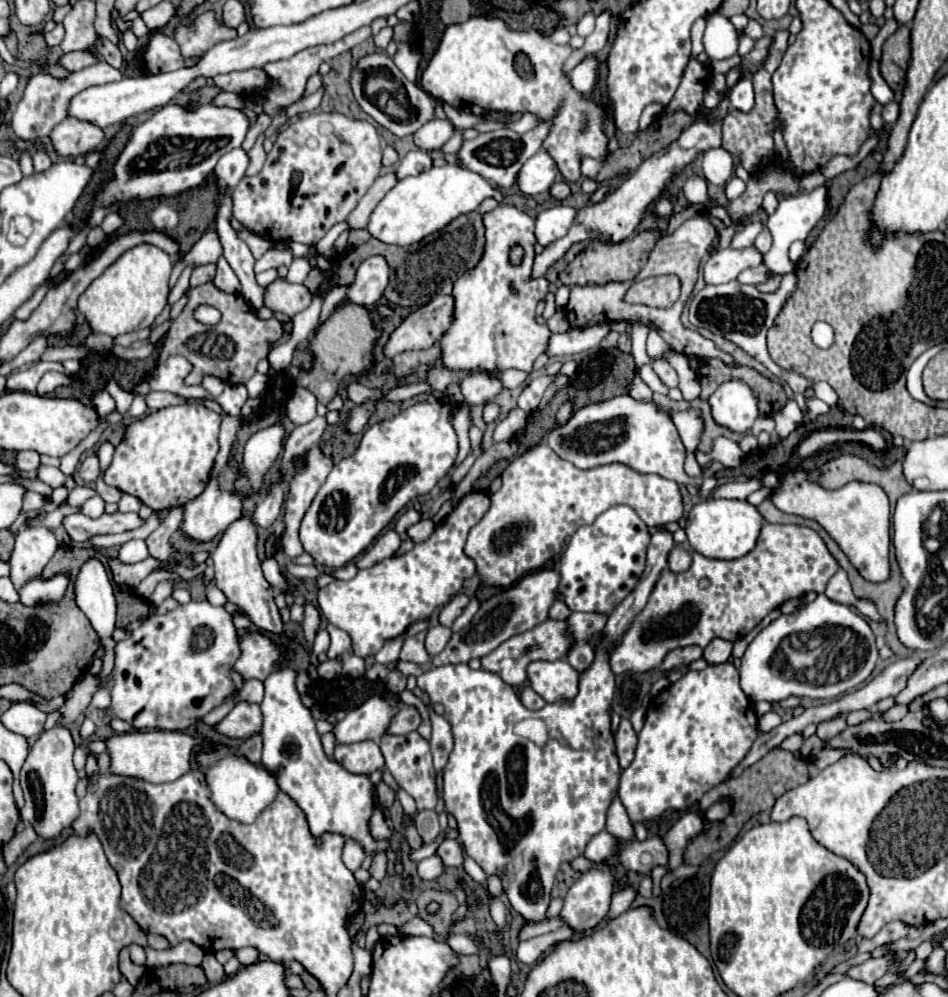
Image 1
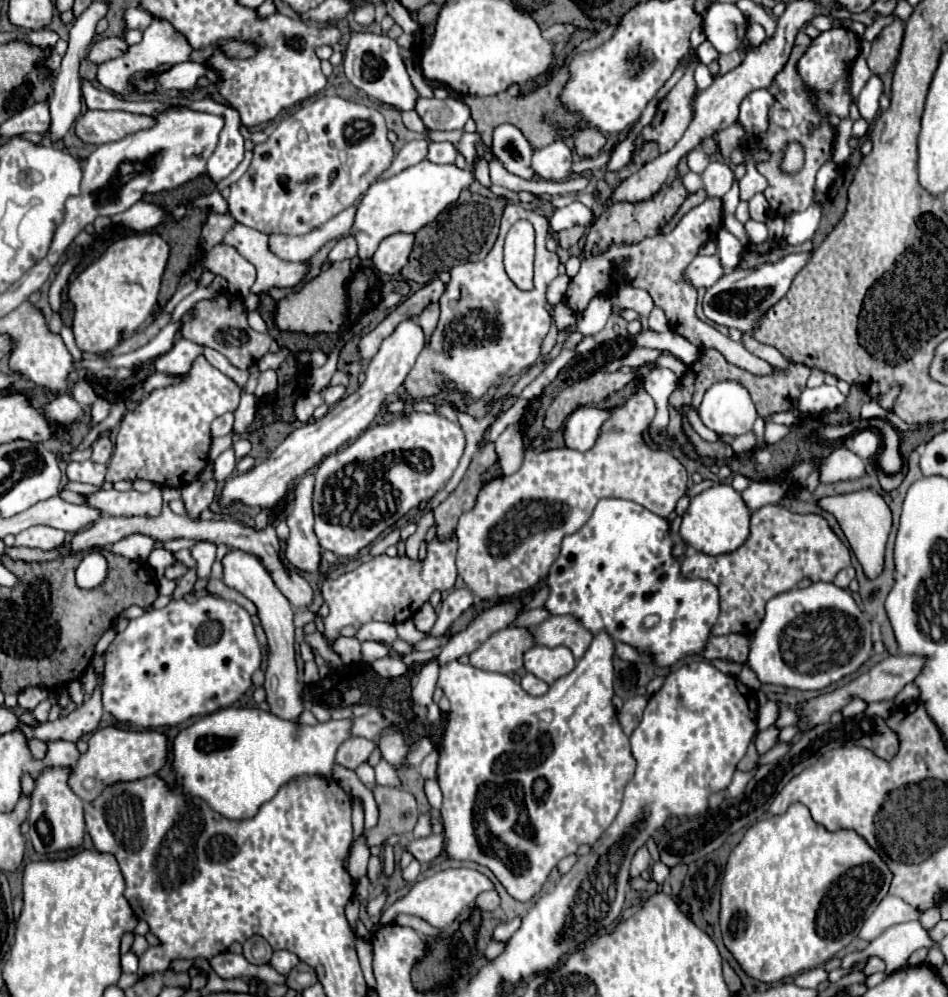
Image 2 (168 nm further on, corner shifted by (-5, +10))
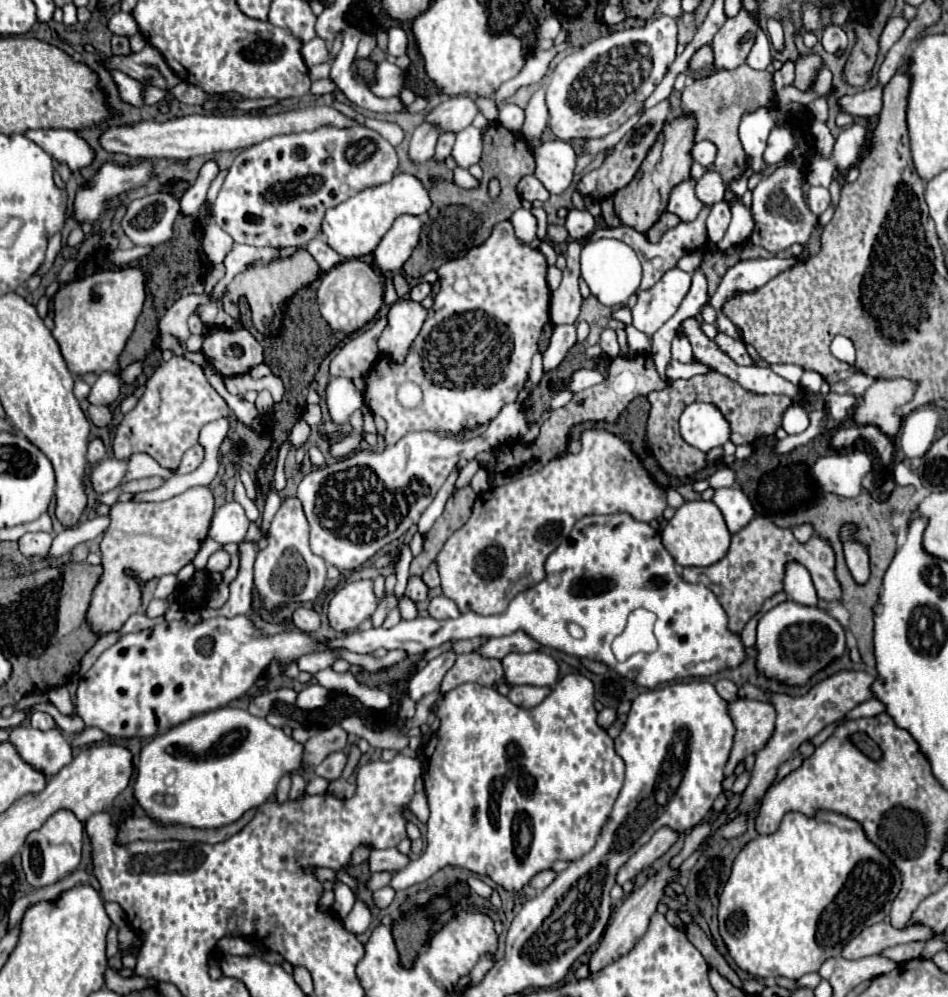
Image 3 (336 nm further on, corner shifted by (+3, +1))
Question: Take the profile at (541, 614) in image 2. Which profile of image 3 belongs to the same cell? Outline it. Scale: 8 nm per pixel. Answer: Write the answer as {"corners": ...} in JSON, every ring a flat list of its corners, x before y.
{"corners":[[474,638,474,640,460,640,460,642,456,642,456,644,452,644,452,652,454,654,466,654,466,652,470,652,470,650,474,650,474,648,478,648,482,642,484,642,486,638]]}

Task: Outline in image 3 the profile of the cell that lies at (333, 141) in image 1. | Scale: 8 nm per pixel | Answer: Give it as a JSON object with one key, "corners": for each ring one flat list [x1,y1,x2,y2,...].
{"corners":[[322,126,314,132,284,134,264,140,256,146,242,150,228,168,220,194,214,202,214,222,226,230,234,242,250,246,306,246,318,230,324,218,324,212,332,206,338,206,346,198,358,194,364,188,386,184,392,180,398,168,398,156,394,146,384,140,378,132,366,126,354,128,330,128]]}

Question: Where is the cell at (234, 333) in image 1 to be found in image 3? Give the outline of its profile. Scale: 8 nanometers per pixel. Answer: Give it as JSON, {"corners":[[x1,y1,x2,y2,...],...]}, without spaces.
{"corners":[[214,328,206,334,204,356,218,374,238,376,262,362,262,346,246,330,234,334,228,328]]}

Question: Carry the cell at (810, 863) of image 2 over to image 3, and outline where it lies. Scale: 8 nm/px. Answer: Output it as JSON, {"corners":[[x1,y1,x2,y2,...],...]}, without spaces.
{"corners":[[818,810,814,816,806,816,800,812,788,812,782,822,780,828,774,834,766,834,766,836,758,836,752,842,748,842,742,852,736,856,734,866,732,866,732,874,724,886,724,892,720,896,720,908,718,908,718,920,720,920,720,934,728,946,730,956,736,960,736,964,758,978,800,978,808,972,818,972,820,964,832,956,838,956,842,946,854,938,854,922,856,922,856,934,860,934,860,930,884,922,890,914,890,904,894,902,894,898,898,896,902,888,902,874,898,872,898,868,894,868,894,864,890,864,890,860,882,854,882,850,876,844,870,844,870,840,866,840,866,834,862,832,862,826,856,820,850,820,848,816,836,814,836,812,826,812,826,810]]}

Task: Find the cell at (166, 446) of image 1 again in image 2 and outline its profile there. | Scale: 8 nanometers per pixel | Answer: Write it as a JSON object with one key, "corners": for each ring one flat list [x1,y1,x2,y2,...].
{"corners":[[198,357,180,385,152,391,124,415,116,435,114,455,108,461,106,481,146,479,158,487,174,489,194,483,208,463,212,421,226,411,234,411,238,399,238,385,212,367,204,357]]}

